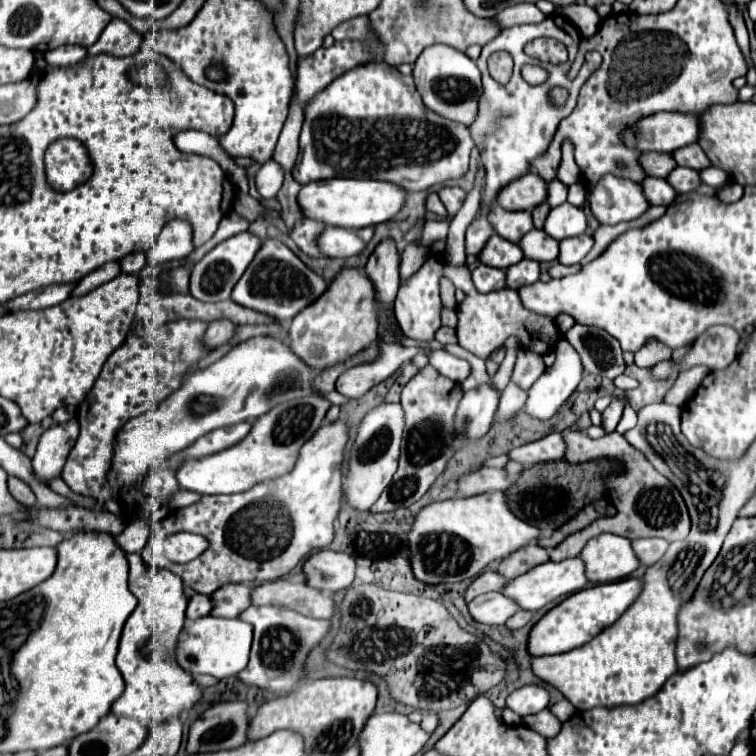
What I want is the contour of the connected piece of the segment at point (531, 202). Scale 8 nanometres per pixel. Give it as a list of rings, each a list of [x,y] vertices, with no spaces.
[[[528,173],[508,187],[504,187],[498,195],[498,205],[508,211],[532,211],[548,197],[548,183],[538,177],[538,173]]]

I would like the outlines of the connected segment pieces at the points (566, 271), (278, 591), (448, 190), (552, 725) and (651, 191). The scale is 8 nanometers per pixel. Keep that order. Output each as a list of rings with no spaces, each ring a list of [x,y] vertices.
[[[556,263],[556,265],[552,265],[550,267],[550,277],[566,277],[566,275],[570,275],[570,273],[578,273],[580,271],[580,265],[572,265],[572,267],[566,267],[566,265],[560,265],[560,263]]]
[[[278,579],[256,587],[252,591],[252,603],[288,607],[316,619],[332,619],[336,611],[336,601],[330,595],[310,589],[310,585],[306,583],[292,583],[286,579]]]
[[[442,187],[442,189],[438,191],[438,195],[440,195],[444,207],[448,209],[448,215],[454,217],[454,215],[458,213],[458,209],[462,207],[462,203],[464,203],[466,191],[460,189],[460,187]]]
[[[544,709],[540,713],[534,713],[534,715],[528,715],[522,719],[522,723],[534,731],[538,731],[540,735],[544,735],[546,739],[552,739],[556,737],[556,733],[560,733],[562,729],[562,721],[550,713],[550,709]]]
[[[646,177],[642,181],[642,189],[644,189],[646,199],[652,205],[664,205],[664,207],[668,207],[678,197],[678,193],[672,189],[672,185],[666,179],[658,179],[658,177]]]

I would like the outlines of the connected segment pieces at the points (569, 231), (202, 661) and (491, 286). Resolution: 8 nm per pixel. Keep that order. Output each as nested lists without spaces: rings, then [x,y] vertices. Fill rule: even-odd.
[[[562,203],[558,207],[554,207],[546,219],[544,231],[562,241],[566,237],[576,237],[582,235],[586,231],[588,223],[586,223],[586,215],[580,207],[574,207],[570,203]]]
[[[200,617],[198,621],[186,623],[184,639],[176,643],[174,659],[176,663],[190,675],[214,675],[216,679],[232,677],[240,673],[248,665],[248,653],[252,643],[252,625],[242,619],[226,619],[226,617]]]
[[[478,265],[472,271],[472,281],[474,281],[474,287],[482,293],[498,291],[498,289],[506,287],[506,271],[494,269],[494,267],[488,267],[488,265]]]

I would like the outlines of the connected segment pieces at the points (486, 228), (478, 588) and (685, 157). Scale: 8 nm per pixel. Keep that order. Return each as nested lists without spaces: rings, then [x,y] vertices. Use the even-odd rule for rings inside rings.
[[[478,217],[470,223],[468,231],[466,231],[466,253],[478,255],[486,241],[494,235],[494,227],[490,225],[490,221],[486,217]]]
[[[486,571],[466,589],[466,601],[472,601],[474,597],[488,591],[502,591],[504,587],[506,587],[506,577],[502,577],[498,571]]]
[[[690,145],[686,149],[678,149],[676,155],[672,153],[672,157],[676,159],[676,163],[680,167],[690,167],[690,169],[696,169],[696,171],[702,171],[702,169],[712,165],[710,159],[706,157],[706,153],[702,153],[700,145]]]

